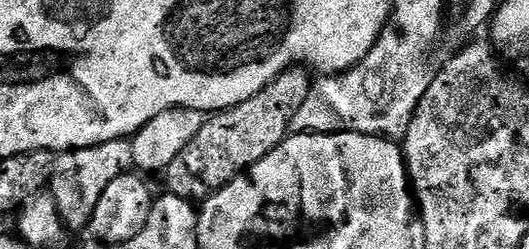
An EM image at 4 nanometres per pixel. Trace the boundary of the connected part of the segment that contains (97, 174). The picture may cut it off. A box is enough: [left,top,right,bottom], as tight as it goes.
[49,139,133,230]

